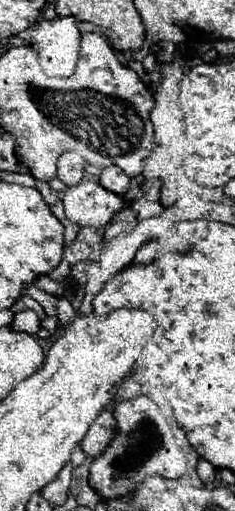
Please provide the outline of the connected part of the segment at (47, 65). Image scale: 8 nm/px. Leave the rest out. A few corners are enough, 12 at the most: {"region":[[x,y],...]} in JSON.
{"region":[[73,16],[31,28],[47,76],[71,76],[79,58]]}

